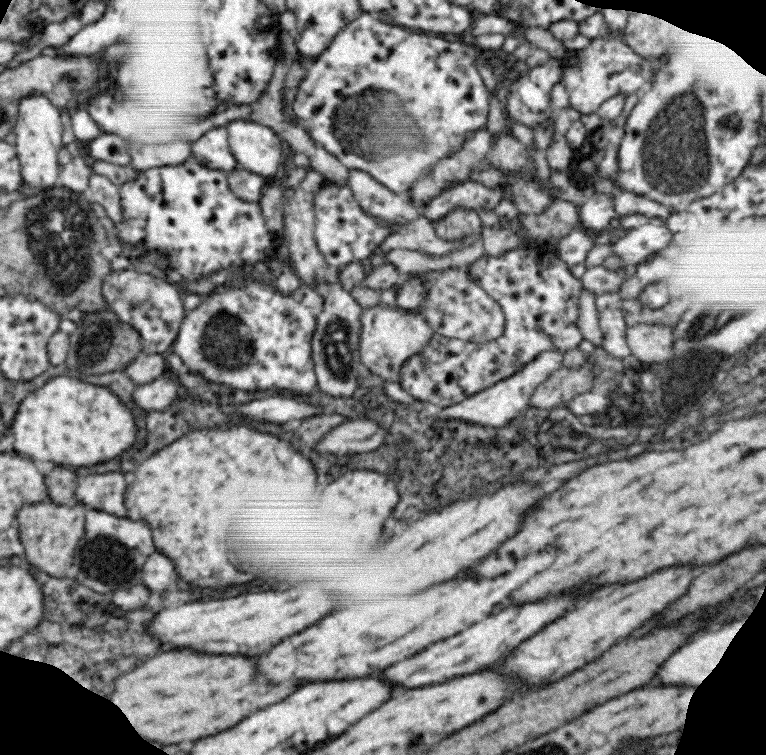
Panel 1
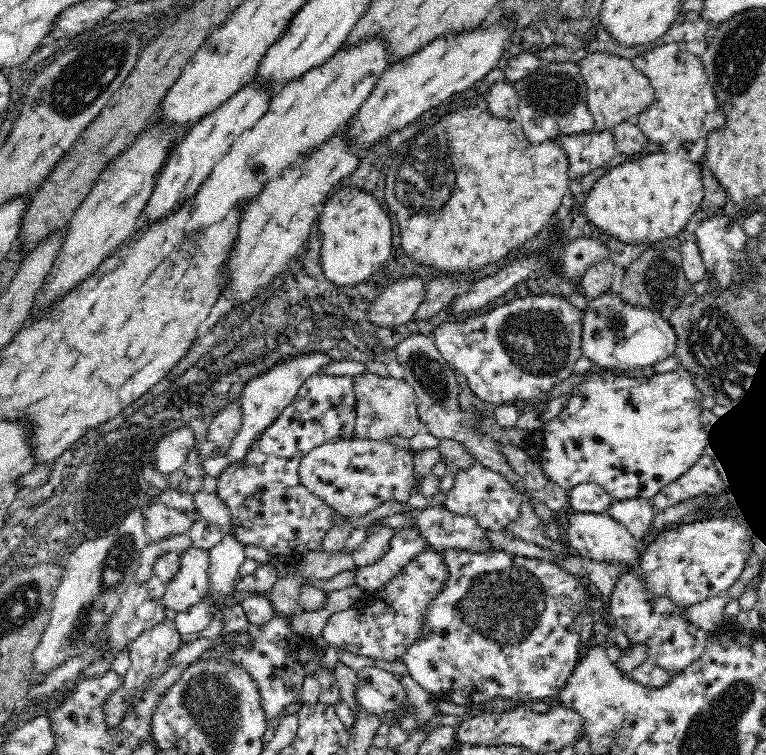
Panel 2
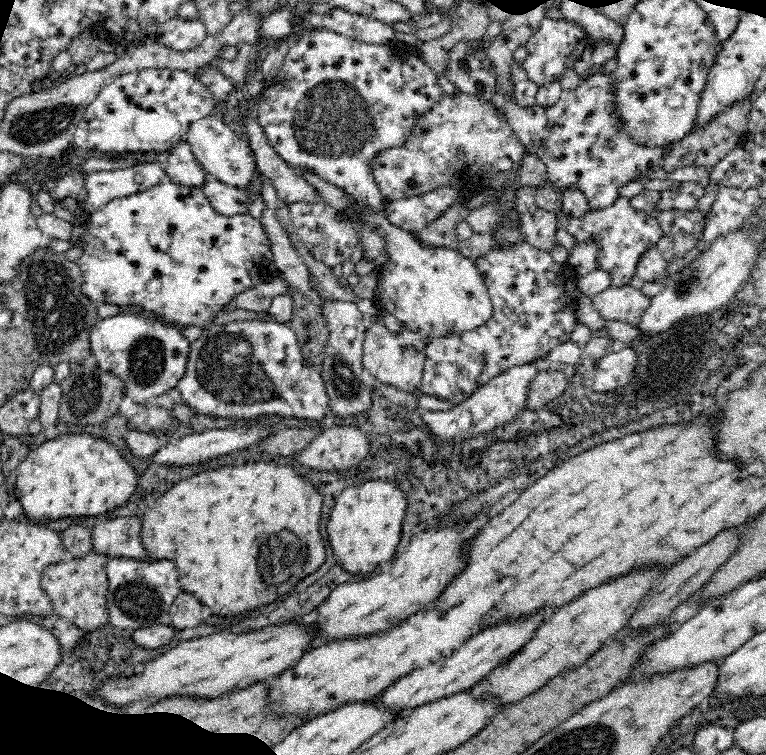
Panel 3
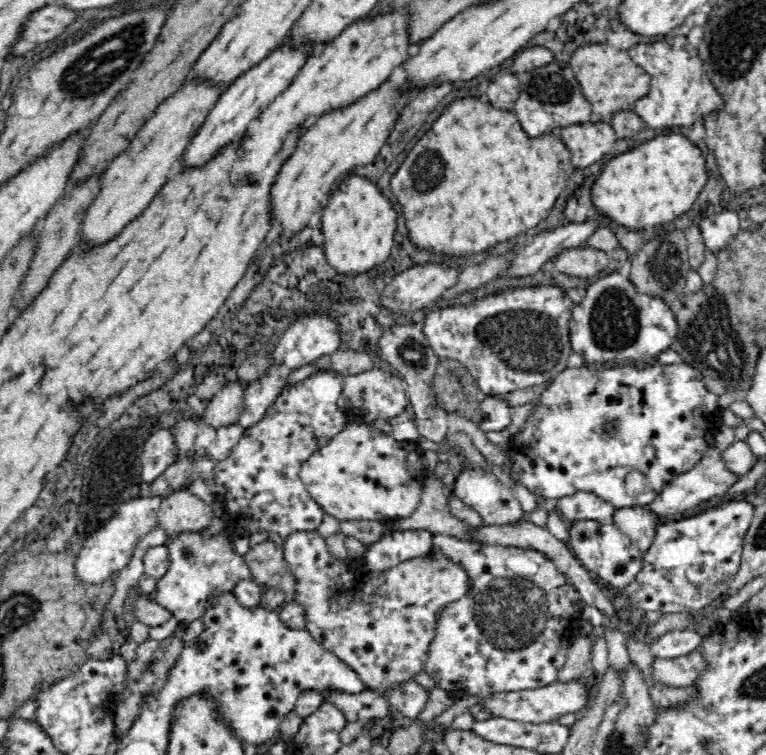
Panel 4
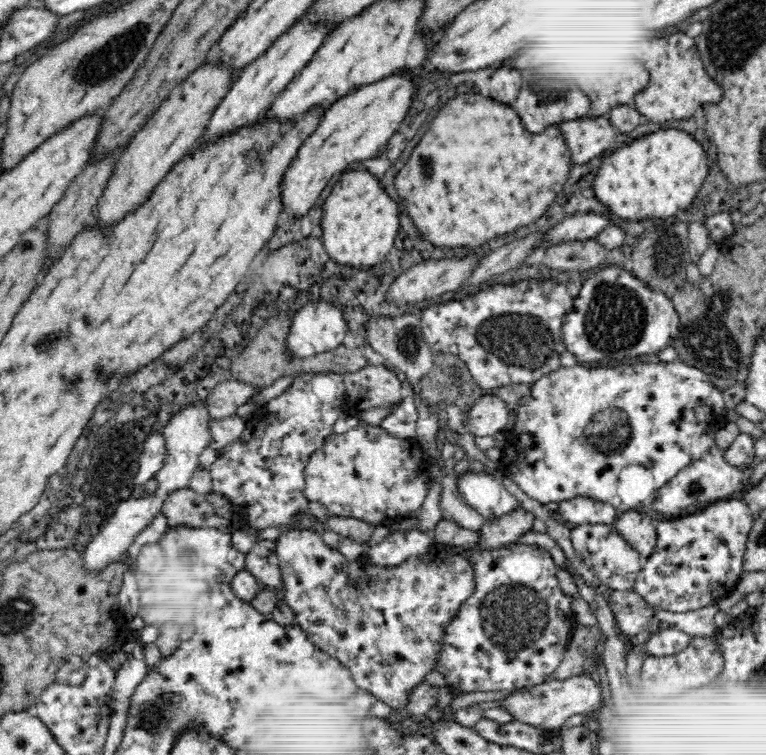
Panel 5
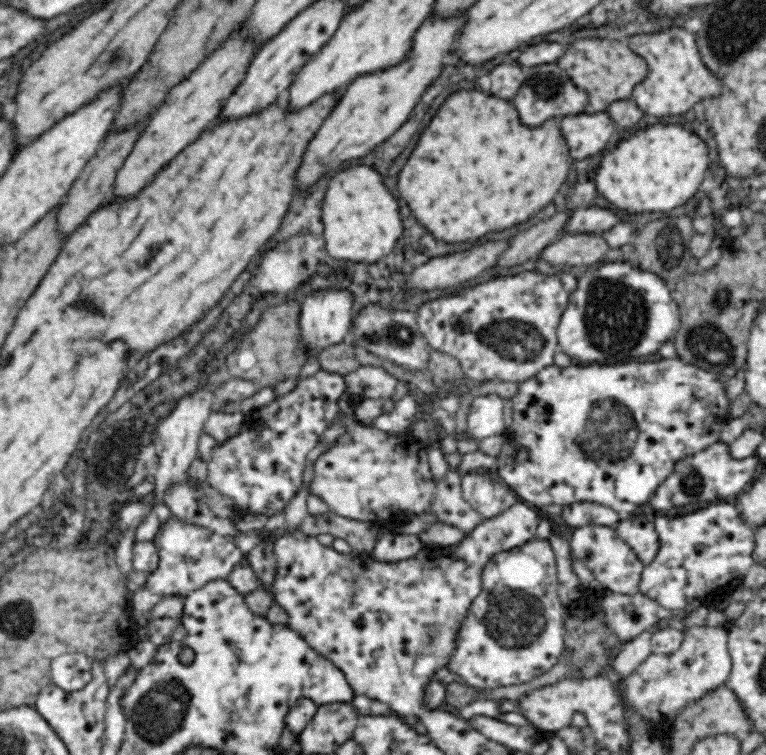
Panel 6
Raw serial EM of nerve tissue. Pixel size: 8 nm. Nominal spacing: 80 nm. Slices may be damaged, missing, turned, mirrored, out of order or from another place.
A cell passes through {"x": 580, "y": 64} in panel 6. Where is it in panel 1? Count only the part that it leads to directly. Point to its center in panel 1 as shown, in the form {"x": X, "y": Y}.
{"x": 50, "y": 532}

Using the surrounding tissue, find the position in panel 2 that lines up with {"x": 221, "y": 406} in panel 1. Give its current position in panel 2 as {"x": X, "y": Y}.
{"x": 518, "y": 283}

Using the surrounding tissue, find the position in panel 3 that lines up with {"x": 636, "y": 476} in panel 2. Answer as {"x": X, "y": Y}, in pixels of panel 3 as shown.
{"x": 170, "y": 209}

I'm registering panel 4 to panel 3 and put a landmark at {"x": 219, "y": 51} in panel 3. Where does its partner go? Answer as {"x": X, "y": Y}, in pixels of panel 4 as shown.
{"x": 636, "y": 641}

